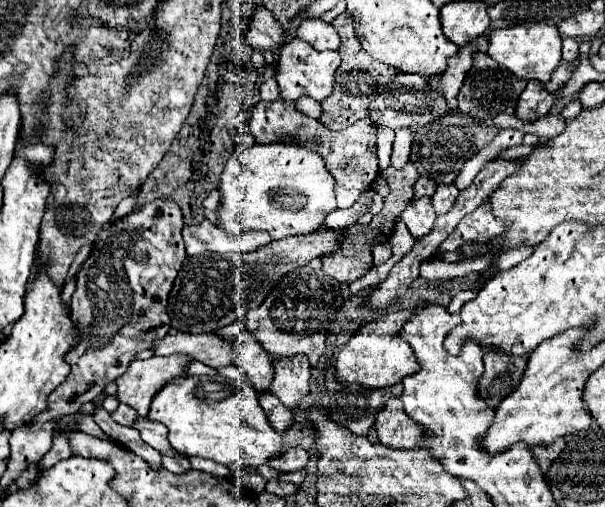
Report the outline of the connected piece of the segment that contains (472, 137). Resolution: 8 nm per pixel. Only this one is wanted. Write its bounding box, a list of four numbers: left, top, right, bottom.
[411,113,497,183]

